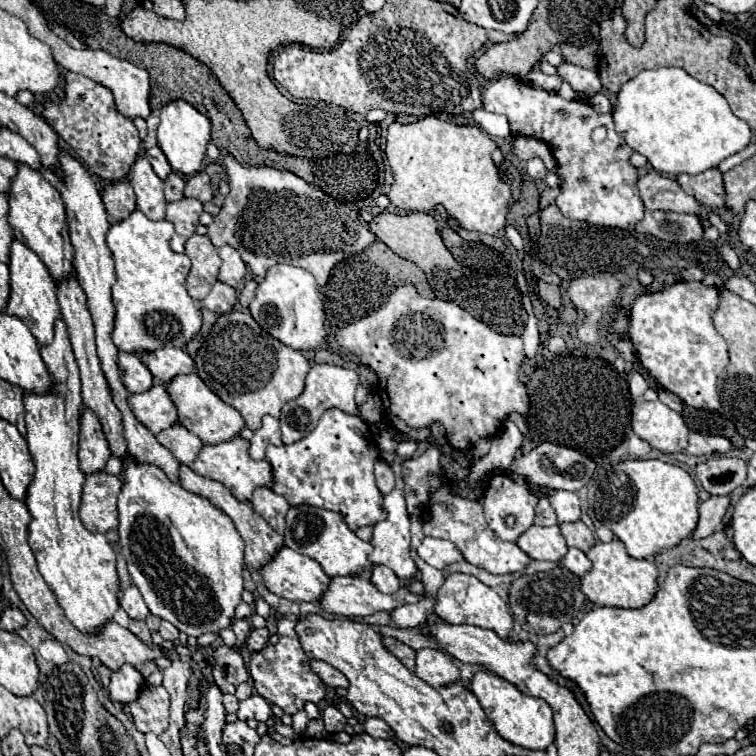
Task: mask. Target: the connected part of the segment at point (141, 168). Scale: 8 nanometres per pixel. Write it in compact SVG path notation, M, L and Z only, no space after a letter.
M137 158L131 168L129 184L137 196L137 208L149 220L163 220L165 218L165 198L163 198L163 180L153 172L153 166L147 158Z

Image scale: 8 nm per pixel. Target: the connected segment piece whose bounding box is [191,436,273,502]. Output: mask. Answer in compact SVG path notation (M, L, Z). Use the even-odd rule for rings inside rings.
M237 436L229 442L223 442L223 444L205 446L203 452L199 452L199 456L197 456L197 460L193 462L191 468L195 472L199 472L201 476L207 476L211 480L219 480L221 484L231 488L231 492L235 492L235 498L241 500L241 502L251 500L255 488L263 488L263 486L273 484L271 464L267 460L253 460L249 456L249 442L241 436Z

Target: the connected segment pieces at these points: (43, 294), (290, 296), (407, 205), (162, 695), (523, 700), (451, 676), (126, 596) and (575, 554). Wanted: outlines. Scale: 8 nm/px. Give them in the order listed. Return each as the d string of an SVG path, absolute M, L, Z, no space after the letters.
M17 240L11 246L9 270L11 270L11 296L9 296L7 314L21 318L29 326L29 330L33 332L33 336L37 338L37 342L41 346L51 344L53 326L55 326L55 320L61 318L61 310L59 310L59 302L57 302L57 286L55 286L49 270L45 268L45 264L39 260L39 256L33 250L29 250L25 244L21 244Z
M271 266L267 276L257 286L257 294L249 304L249 312L255 322L273 338L295 350L315 350L327 336L323 300L319 296L315 278L311 272L297 266Z
M425 116L411 124L393 122L387 128L385 148L387 160L389 160L393 176L395 176L389 198L397 208L407 210L407 212L413 212L413 210L429 212L437 204L443 204L447 208L447 212L465 230L477 230L483 234L497 236L497 232L501 232L507 224L507 204L511 200L511 190L509 190L509 184L499 178L497 168L491 160L491 154L495 148L497 148L497 142L475 124L455 126L451 122L443 122L435 116Z
M145 686L139 698L129 704L129 712L139 732L161 734L169 726L169 694L163 686Z
M477 672L471 680L471 690L479 700L481 708L485 710L489 722L493 724L495 732L507 742L527 750L545 750L555 740L553 712L545 700L525 696L511 682L495 676L493 672Z
M423 648L417 650L417 668L415 674L431 686L451 686L459 680L459 670L447 654L441 650Z
M129 586L127 590L123 590L121 596L121 608L129 614L129 618L133 620L147 620L149 616L149 608L141 596L141 592L135 586Z
M569 548L569 552L565 554L565 558L561 562L563 562L563 566L567 570L571 570L577 576L585 576L591 570L589 558L581 550L577 550L577 548Z

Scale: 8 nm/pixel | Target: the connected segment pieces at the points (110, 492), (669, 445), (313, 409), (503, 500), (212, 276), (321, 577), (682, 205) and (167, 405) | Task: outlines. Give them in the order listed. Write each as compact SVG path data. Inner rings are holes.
M95 472L85 476L81 522L89 532L105 534L117 528L117 496L123 482L107 472Z
M637 402L631 416L633 432L661 452L683 452L689 428L681 414L663 402Z
M313 364L307 380L305 380L305 390L299 398L287 402L281 412L281 432L283 432L283 444L293 444L307 434L311 434L323 416L325 410L329 408L339 408L347 414L359 414L359 406L355 404L355 388L359 386L359 376L353 370L331 366L331 364Z
M497 474L485 492L483 508L487 524L501 540L517 542L533 524L537 502L539 498L525 484L517 484L507 474Z
M193 234L185 244L185 254L191 258L191 272L187 276L187 292L193 300L203 300L217 282L221 258L209 236Z
M281 546L273 560L261 568L261 578L273 594L293 602L317 602L319 592L331 580L319 562L287 546Z
M655 170L639 178L641 200L647 210L667 210L679 214L699 214L703 206L677 184L675 178Z
M155 384L151 390L129 396L131 410L137 420L145 424L153 434L173 426L177 422L177 408L167 392L165 384Z

